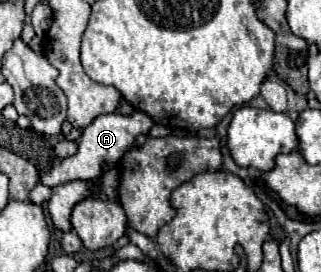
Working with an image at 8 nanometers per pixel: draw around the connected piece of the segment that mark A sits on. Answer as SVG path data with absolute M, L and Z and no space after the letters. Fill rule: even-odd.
M118 112L112 114L104 114L92 120L90 126L84 128L80 140L78 140L78 152L70 158L64 158L56 168L48 170L48 172L40 172L40 182L46 186L58 186L70 180L94 180L100 176L102 172L102 160L116 164L120 160L120 156L134 146L134 138L142 132L148 135L150 129L154 125L152 118L144 112L134 112L132 116L122 116Z

